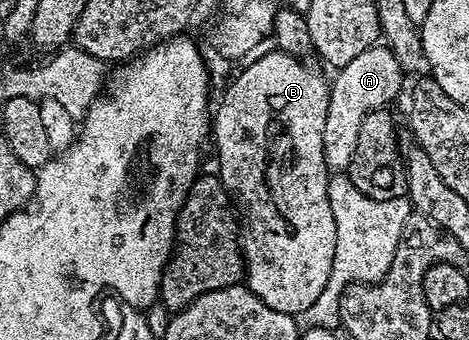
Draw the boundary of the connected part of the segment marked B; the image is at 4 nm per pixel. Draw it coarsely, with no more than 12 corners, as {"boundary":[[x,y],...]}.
{"boundary":[[278,50],[213,112],[245,284],[298,317],[337,250],[328,77]]}

